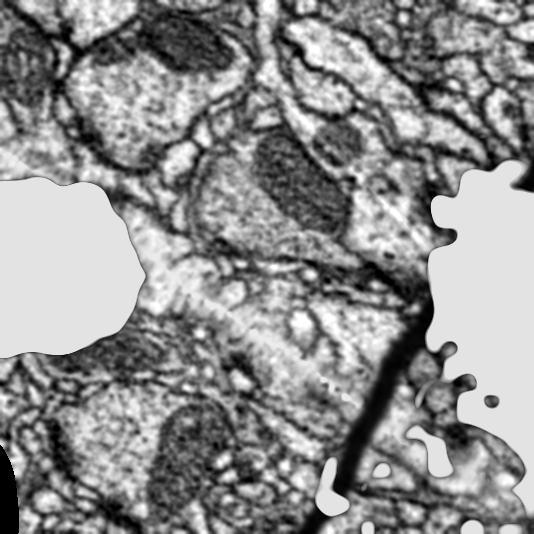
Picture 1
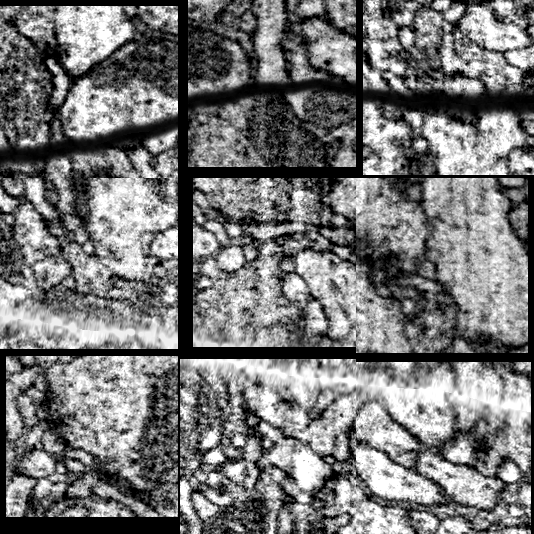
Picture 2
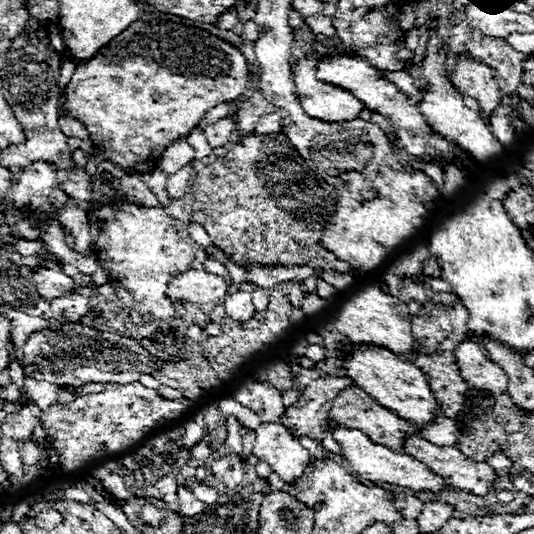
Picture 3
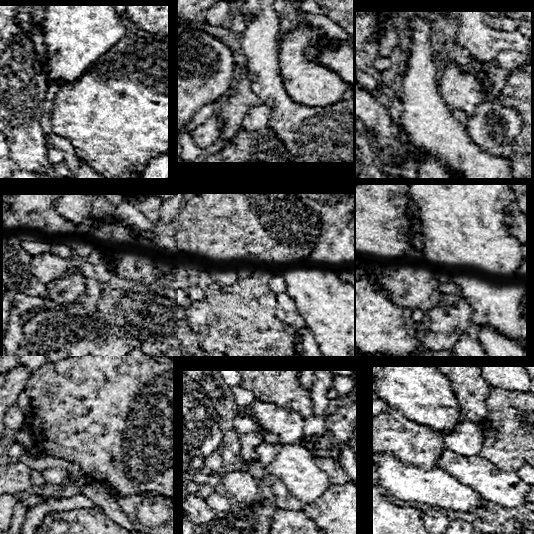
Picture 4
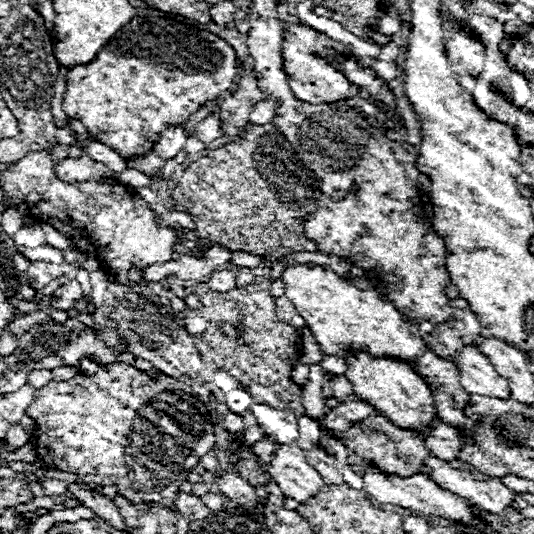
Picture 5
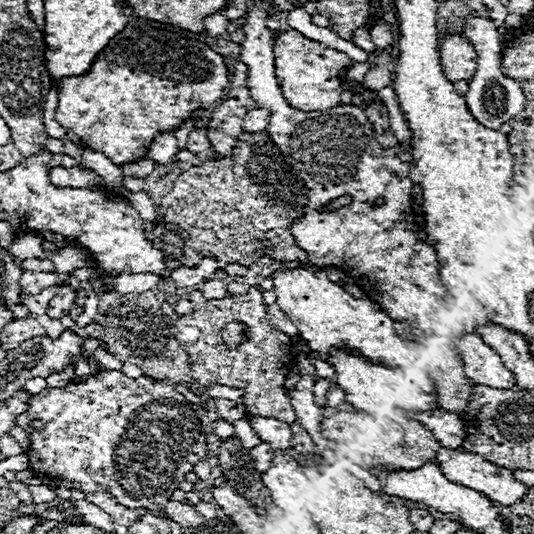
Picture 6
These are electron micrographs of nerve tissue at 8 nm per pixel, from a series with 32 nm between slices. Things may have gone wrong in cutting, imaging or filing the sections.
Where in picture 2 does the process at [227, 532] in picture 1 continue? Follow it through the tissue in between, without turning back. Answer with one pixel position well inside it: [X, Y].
[204, 509]

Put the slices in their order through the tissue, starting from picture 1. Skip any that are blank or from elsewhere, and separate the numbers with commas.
1, 2, 3, 4, 5, 6

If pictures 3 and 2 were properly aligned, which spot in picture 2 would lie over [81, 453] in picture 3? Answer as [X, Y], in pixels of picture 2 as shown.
[81, 408]

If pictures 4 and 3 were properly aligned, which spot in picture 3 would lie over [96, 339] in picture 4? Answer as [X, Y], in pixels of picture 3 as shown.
[101, 361]

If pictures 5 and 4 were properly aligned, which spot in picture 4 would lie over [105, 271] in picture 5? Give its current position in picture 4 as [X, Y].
[110, 263]

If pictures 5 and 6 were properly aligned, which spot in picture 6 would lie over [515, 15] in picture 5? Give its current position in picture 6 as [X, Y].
[508, 24]

